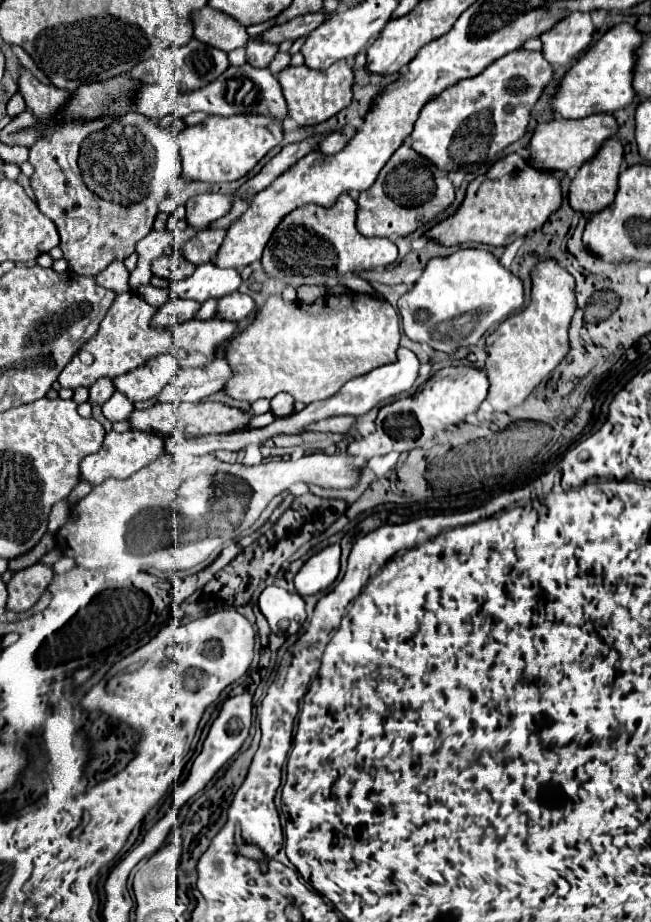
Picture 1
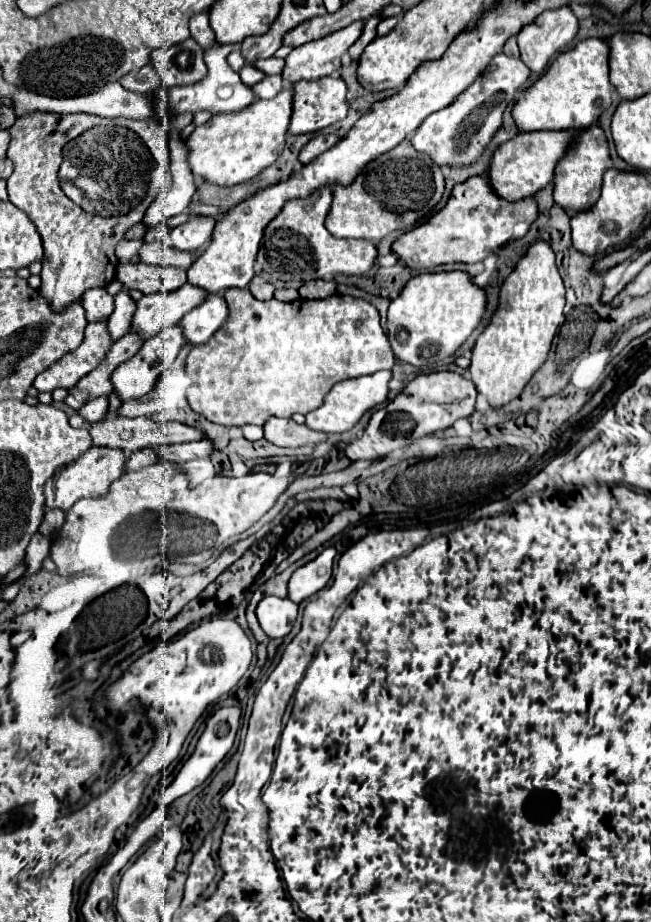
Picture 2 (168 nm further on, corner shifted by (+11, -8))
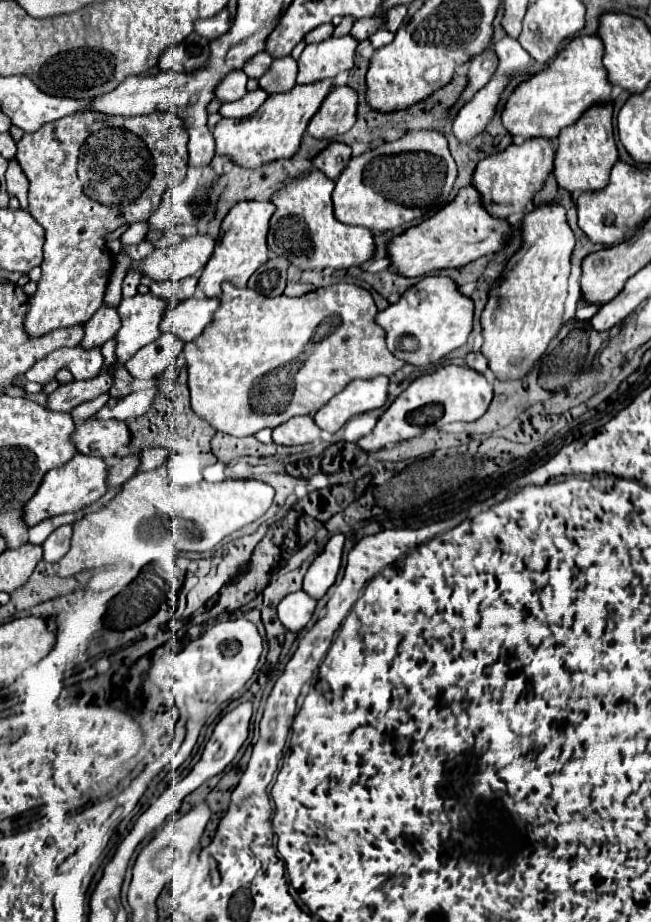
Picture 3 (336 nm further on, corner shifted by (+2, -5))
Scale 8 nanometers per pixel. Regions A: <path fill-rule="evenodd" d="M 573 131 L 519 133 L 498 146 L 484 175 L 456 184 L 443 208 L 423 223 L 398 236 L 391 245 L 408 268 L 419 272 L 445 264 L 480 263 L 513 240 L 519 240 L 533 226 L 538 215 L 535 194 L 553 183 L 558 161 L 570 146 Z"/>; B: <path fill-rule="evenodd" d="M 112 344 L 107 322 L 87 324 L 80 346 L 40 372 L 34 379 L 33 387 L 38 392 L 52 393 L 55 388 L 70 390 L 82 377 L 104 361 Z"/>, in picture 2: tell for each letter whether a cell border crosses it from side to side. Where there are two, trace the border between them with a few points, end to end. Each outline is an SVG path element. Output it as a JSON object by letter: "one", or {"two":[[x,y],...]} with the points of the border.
{"A":{"two":[[486,174],[491,189],[503,199],[518,201],[524,197],[533,197]]},"B":"one"}

